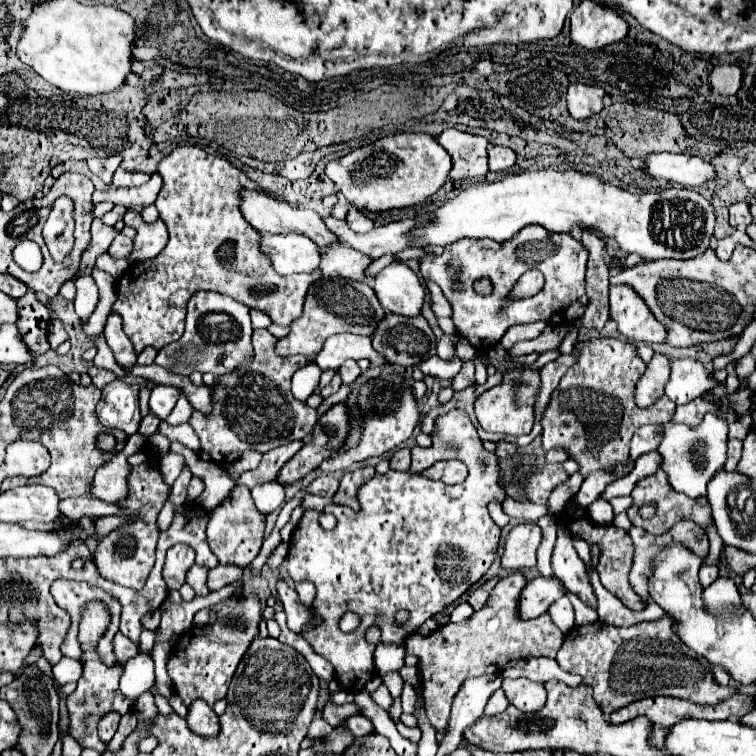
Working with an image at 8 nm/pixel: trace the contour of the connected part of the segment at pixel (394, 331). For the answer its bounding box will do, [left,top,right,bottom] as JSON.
[372,314,436,366]

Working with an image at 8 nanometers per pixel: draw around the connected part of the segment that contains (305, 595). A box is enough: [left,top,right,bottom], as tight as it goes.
[294,582,316,604]

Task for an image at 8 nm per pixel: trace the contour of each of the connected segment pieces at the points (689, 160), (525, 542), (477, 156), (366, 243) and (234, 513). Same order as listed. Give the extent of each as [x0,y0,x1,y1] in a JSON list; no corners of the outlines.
[[644,154,714,184],[500,524,540,570],[438,128,488,180],[324,216,426,260],[206,484,264,568]]

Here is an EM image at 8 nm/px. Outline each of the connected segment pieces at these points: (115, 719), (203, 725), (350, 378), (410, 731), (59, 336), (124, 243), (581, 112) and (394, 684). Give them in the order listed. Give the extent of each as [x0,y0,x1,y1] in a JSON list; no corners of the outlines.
[[98,716,120,742],[186,700,220,736],[340,360,360,384],[394,720,420,744],[48,312,68,350],[108,234,132,258],[568,84,604,120],[382,672,404,698]]

